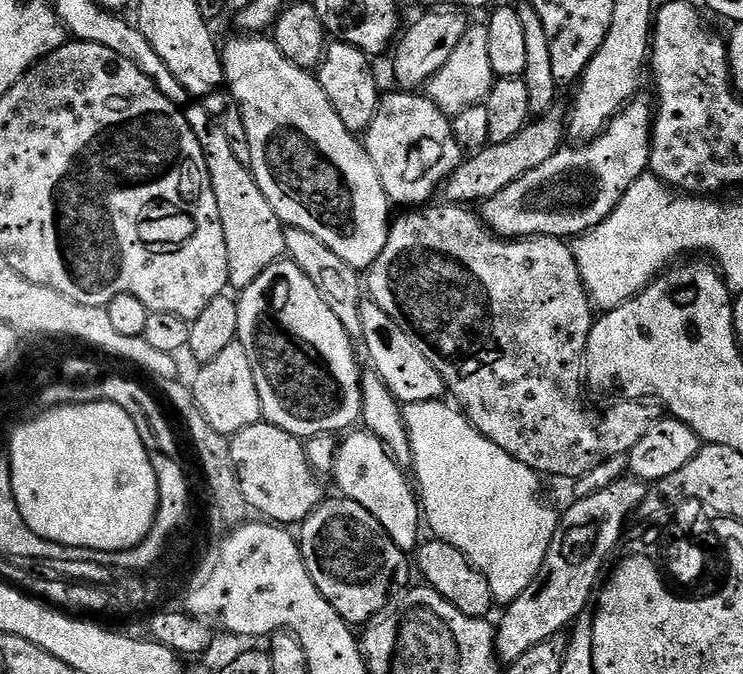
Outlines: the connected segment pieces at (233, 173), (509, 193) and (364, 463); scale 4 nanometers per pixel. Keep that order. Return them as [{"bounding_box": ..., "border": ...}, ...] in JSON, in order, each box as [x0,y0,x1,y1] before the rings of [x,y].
[{"bounding_box":[183,102,286,290],"border":[[[192,102],[189,108],[183,109],[186,122],[190,130],[194,130],[194,138],[198,138],[198,146],[202,146],[202,154],[206,158],[206,166],[210,174],[210,186],[214,186],[214,198],[218,200],[218,214],[222,222],[222,234],[226,240],[226,258],[228,259],[228,283],[236,290],[243,290],[251,286],[254,278],[276,263],[277,260],[285,259],[286,238],[284,230],[286,225],[280,221],[278,214],[266,202],[266,194],[258,186],[258,182],[252,177],[249,165],[238,162],[234,150],[230,150],[230,138],[226,138],[226,130],[219,119],[212,120],[212,116],[203,108],[203,103]]]},{"bounding_box":[482,98,654,238],"border":[[[633,98],[613,116],[600,135],[581,143],[576,148],[561,147],[552,158],[529,173],[522,174],[500,193],[483,201],[482,219],[489,229],[500,238],[523,238],[525,236],[554,236],[575,238],[588,232],[608,217],[616,203],[639,176],[648,172],[648,155],[652,145],[654,108],[651,103]]]},{"bounding_box":[332,430,422,554],"border":[[[367,430],[356,431],[349,431],[343,437],[345,440],[339,441],[336,450],[332,472],[340,487],[339,495],[345,500],[358,502],[358,506],[362,506],[362,510],[371,514],[382,530],[386,530],[394,546],[401,548],[405,554],[411,553],[422,540],[422,509],[417,493],[409,477],[408,480],[404,477],[405,469],[392,459],[379,438]]]}]

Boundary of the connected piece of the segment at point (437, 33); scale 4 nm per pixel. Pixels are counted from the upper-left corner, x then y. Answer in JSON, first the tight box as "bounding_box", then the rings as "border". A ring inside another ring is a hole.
{"bounding_box":[392,6,470,90],"border":[[[445,6],[425,11],[423,14],[425,16],[421,20],[416,20],[408,29],[403,29],[395,45],[397,48],[396,57],[392,60],[392,72],[400,83],[397,85],[404,90],[423,89],[432,76],[440,72],[442,66],[446,66],[446,62],[450,62],[454,55],[454,46],[458,46],[464,32],[470,27],[470,20],[464,17],[467,15],[458,8]]]}

